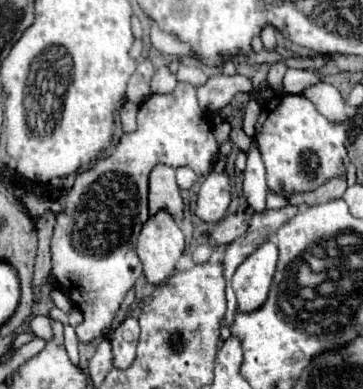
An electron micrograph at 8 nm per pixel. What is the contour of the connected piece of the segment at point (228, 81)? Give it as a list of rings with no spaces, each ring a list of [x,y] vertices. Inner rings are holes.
[[[243,75],[210,76],[204,86],[196,88],[198,104],[204,112],[222,110],[236,92],[252,92],[252,82]]]

